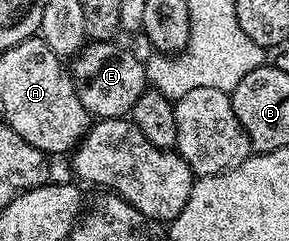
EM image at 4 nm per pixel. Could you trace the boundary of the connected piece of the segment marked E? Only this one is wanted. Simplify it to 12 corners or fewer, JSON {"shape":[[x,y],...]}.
{"shape":[[118,42],[73,57],[91,117],[125,117],[147,90],[146,66]]}

